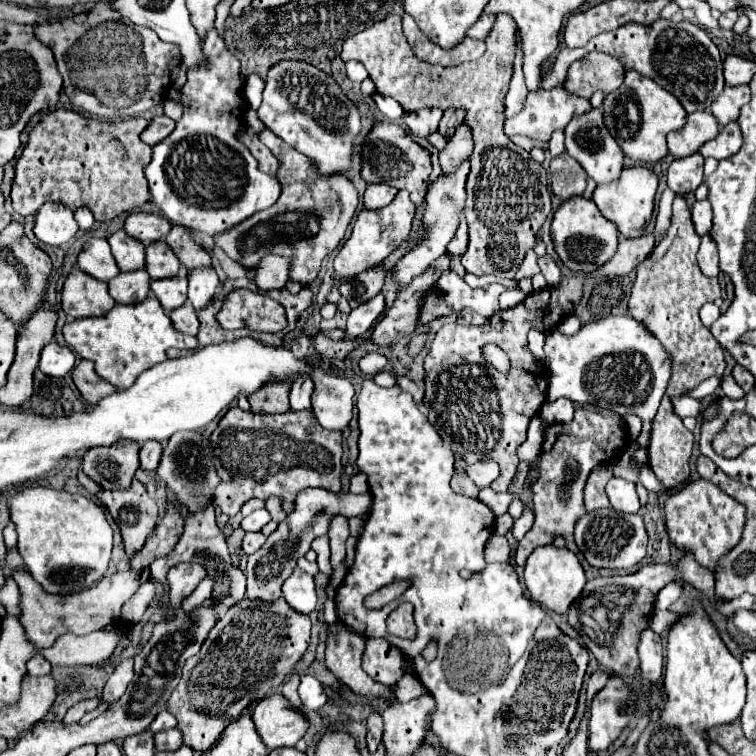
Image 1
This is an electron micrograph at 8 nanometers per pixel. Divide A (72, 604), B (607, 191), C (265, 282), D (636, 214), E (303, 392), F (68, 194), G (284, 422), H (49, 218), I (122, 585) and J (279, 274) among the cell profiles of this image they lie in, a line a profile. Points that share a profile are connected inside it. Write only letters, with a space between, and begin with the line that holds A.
A I
B D
C J
E
F
G
H

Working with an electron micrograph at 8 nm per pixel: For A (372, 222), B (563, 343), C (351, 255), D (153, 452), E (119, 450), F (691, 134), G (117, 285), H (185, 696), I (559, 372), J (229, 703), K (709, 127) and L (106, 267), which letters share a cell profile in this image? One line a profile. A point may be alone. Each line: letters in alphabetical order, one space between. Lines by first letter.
A C
B I
D
E
F K
G
H J
L

